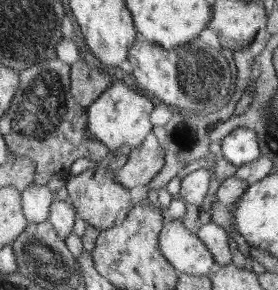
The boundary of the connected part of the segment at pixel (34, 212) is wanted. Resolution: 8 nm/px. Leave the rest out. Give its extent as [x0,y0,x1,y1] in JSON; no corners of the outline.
[21,184,54,224]

